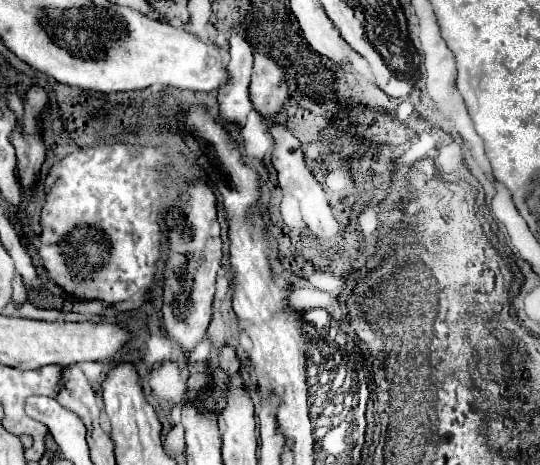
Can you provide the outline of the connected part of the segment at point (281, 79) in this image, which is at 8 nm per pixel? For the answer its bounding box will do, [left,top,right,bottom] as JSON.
[248,53,288,119]

